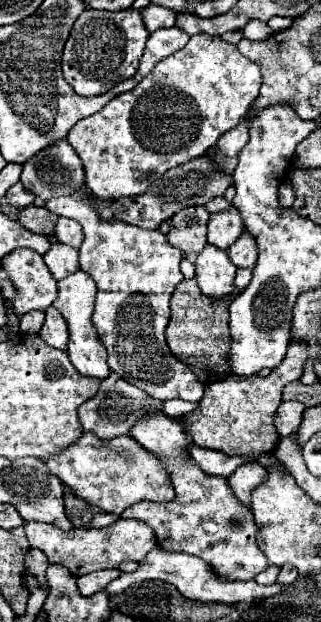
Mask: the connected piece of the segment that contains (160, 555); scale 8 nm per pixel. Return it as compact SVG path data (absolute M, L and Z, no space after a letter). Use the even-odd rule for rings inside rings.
M155 546L151 550L151 554L147 554L141 562L139 568L131 574L121 574L119 578L115 578L109 586L107 592L109 594L119 594L123 590L127 590L131 584L135 582L143 582L143 580L161 580L161 582L169 582L173 584L185 598L189 600L197 600L197 602L221 602L221 604L235 604L235 602L251 602L251 600L263 600L279 594L283 591L283 586L275 583L271 586L261 586L253 580L243 582L243 580L225 580L221 576L217 576L213 572L213 568L191 554L183 554L183 552L171 552L171 550L163 550L159 546Z

